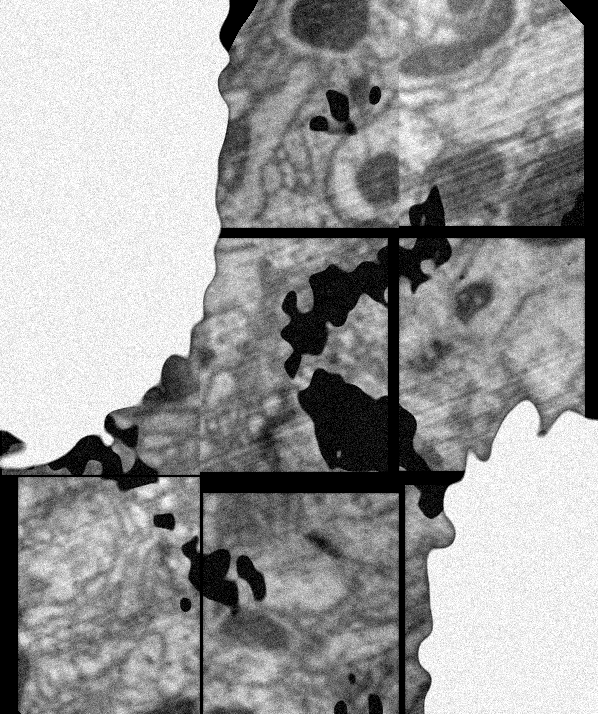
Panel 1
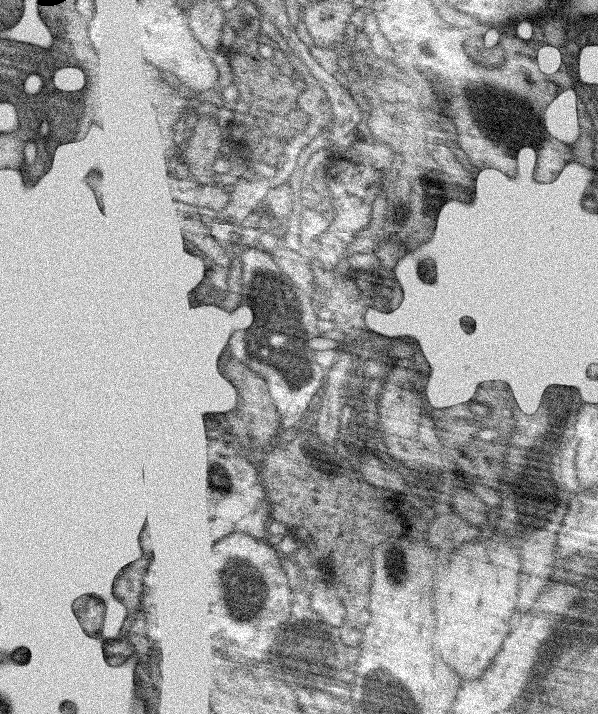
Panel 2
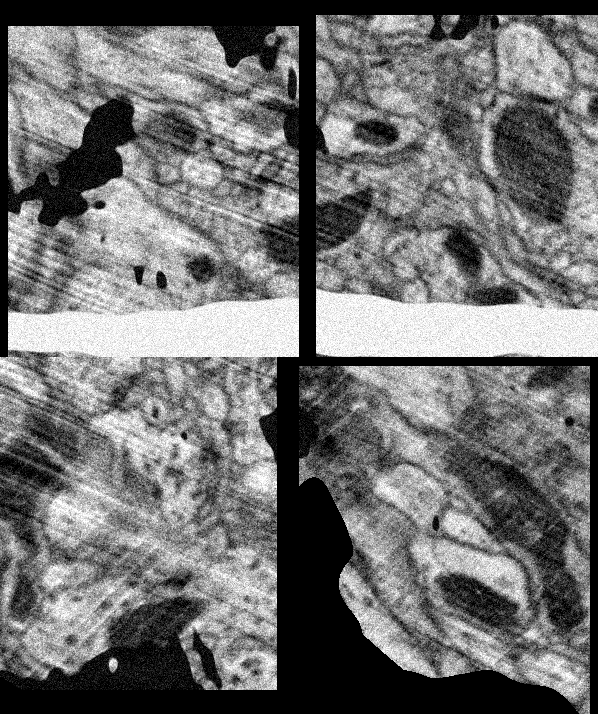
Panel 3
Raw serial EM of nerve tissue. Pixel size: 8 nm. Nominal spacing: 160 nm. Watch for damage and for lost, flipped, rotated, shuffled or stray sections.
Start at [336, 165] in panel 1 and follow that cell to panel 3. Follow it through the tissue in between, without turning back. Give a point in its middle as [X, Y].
[261, 120]

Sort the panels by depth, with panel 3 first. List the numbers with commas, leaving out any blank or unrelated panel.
3, 2, 1

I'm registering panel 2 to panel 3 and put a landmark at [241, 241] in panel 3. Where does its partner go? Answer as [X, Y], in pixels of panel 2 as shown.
[355, 520]

